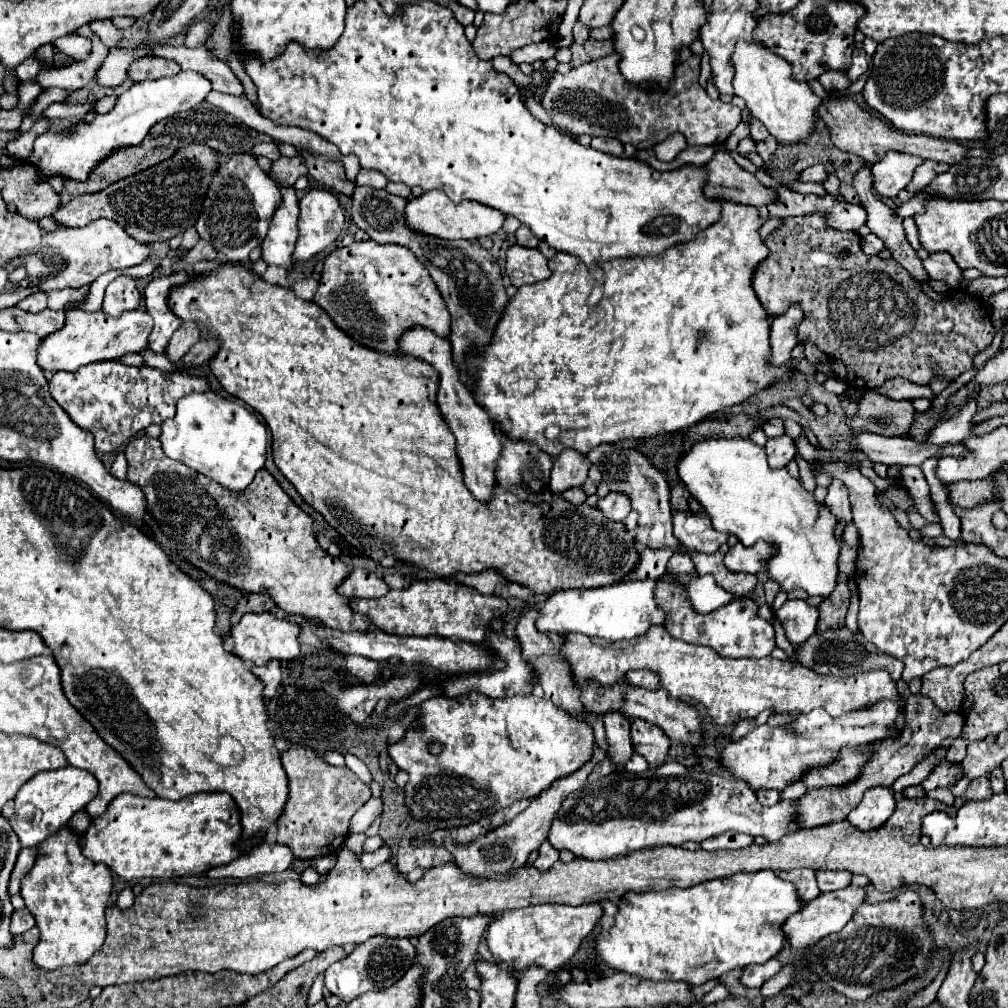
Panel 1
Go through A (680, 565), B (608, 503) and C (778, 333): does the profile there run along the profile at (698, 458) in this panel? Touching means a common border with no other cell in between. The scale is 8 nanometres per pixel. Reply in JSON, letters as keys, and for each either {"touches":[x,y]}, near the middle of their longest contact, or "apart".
{"A":"apart","B":"apart","C":"apart"}

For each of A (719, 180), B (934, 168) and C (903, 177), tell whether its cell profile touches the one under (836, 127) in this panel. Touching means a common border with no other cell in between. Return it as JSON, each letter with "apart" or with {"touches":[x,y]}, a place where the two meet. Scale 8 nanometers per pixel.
{"A":"apart","B":{"touches":[937,161]},"C":{"touches":[898,151]}}

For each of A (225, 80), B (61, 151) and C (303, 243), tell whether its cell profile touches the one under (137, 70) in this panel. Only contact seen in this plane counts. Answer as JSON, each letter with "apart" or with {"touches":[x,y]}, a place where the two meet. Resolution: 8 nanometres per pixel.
{"A":{"touches":[168,59]},"B":{"touches":[158,78]},"C":"apart"}

